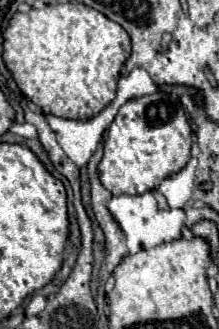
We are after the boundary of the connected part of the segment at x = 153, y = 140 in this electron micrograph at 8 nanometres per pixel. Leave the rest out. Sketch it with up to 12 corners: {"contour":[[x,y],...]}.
{"contour":[[172,90],[128,100],[104,132],[100,182],[144,194],[190,160]]}

